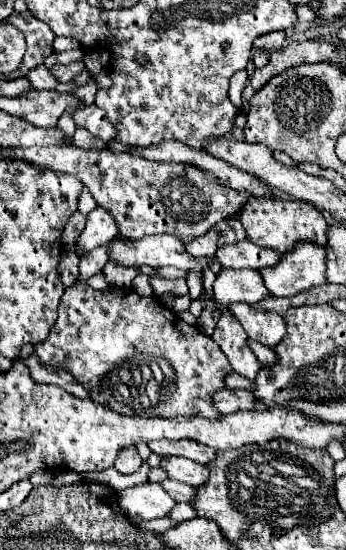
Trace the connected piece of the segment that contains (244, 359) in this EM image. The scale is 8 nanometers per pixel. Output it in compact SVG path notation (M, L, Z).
M230 312L222 314L222 318L216 324L216 330L212 334L212 340L218 342L220 350L228 356L228 362L234 372L246 376L248 380L254 380L254 376L258 374L258 368L262 364L248 348L248 336L246 336L244 328L238 324L238 320Z

